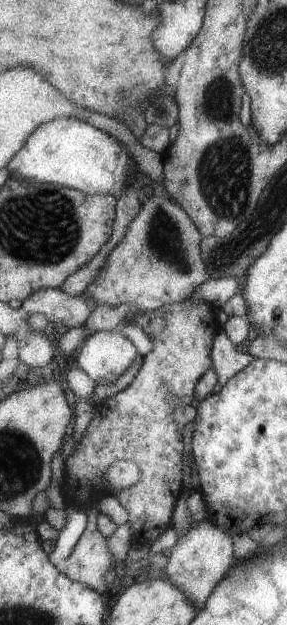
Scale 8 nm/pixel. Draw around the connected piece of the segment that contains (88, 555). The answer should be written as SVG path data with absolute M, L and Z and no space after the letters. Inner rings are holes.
M97 504L89 505L86 510L89 518L87 529L75 546L73 555L68 557L63 572L69 579L91 586L102 596L107 596L112 585L105 583L105 573L113 569L115 559L109 551L107 538L97 529Z

